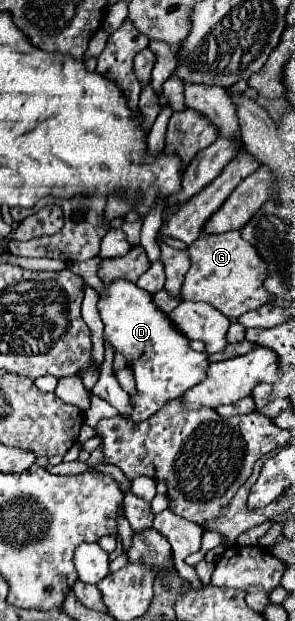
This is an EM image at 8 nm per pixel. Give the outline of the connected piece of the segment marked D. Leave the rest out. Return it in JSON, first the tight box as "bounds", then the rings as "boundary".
{"bounds":[67,261,209,421],"boundary":[[[75,261],[67,267],[75,275],[83,275],[87,285],[97,291],[97,309],[105,325],[103,341],[109,343],[115,353],[121,353],[135,373],[137,395],[131,397],[133,409],[129,411],[129,419],[143,421],[145,417],[151,417],[157,409],[161,409],[161,405],[165,405],[165,401],[181,397],[187,389],[205,379],[209,355],[205,351],[197,353],[191,349],[189,337],[183,337],[173,321],[169,321],[169,315],[155,305],[151,293],[139,289],[133,281],[101,281],[101,277],[95,273],[97,265],[93,261]]]}

